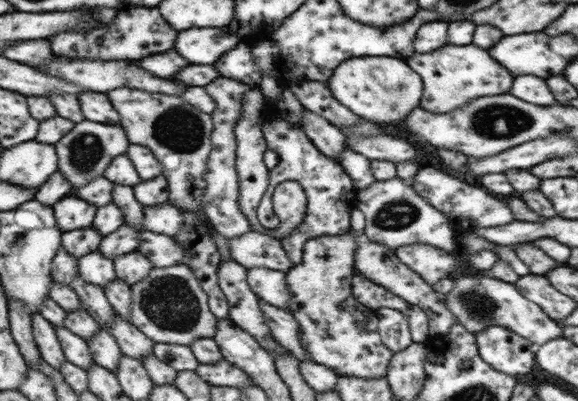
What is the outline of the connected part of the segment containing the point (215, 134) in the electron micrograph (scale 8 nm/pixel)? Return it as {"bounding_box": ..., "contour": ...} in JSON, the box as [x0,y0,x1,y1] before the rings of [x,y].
{"bounding_box":[201,78,253,238],"contour":[[[218,78],[206,86],[206,92],[214,99],[216,108],[210,113],[213,122],[211,134],[212,150],[209,152],[205,181],[206,192],[201,203],[206,212],[206,217],[217,233],[224,238],[241,237],[249,232],[251,224],[238,208],[239,182],[236,168],[237,140],[233,131],[238,119],[241,117],[242,99],[246,90],[253,88],[252,85],[230,80],[230,78]]]}

